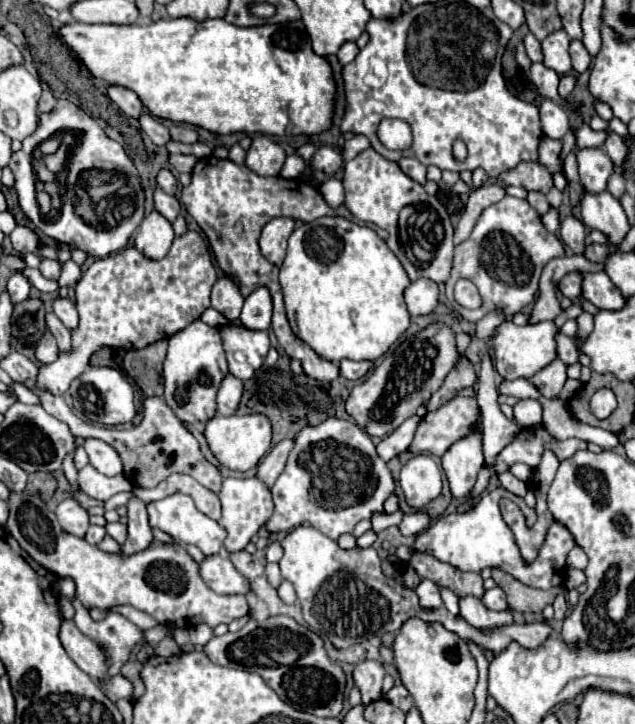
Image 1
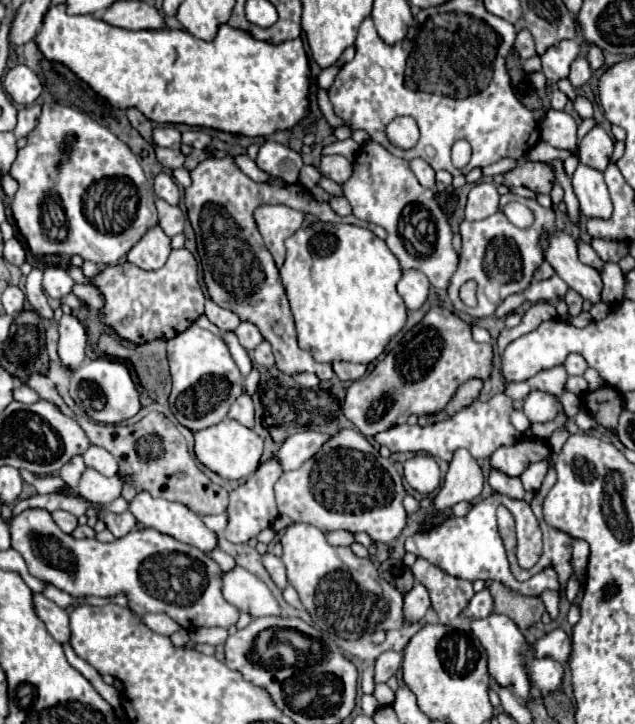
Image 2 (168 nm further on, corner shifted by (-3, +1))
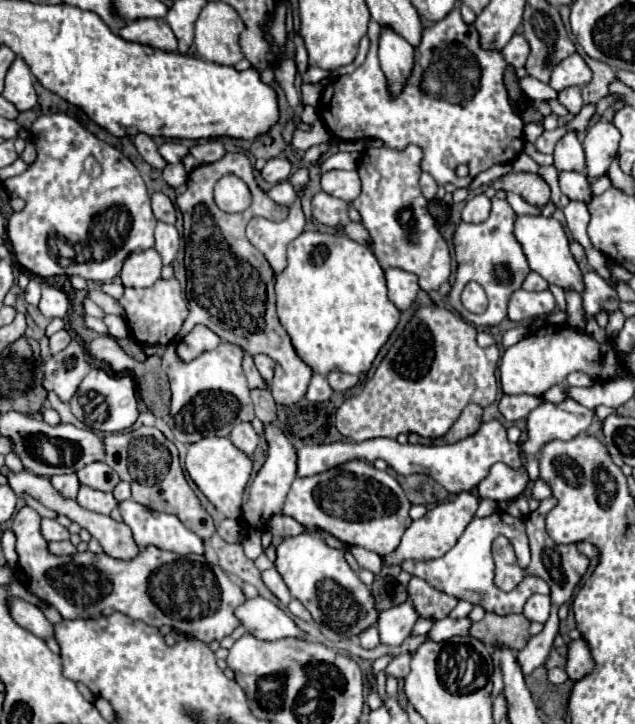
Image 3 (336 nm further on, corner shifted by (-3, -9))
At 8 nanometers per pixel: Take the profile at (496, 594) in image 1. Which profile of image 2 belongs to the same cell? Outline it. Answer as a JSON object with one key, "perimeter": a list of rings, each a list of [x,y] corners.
{"perimeter":[[[484,588],[482,592],[474,594],[472,600],[468,602],[468,606],[462,610],[462,618],[466,620],[478,620],[478,618],[486,618],[490,614],[490,606],[492,606],[492,598],[490,592]]]}

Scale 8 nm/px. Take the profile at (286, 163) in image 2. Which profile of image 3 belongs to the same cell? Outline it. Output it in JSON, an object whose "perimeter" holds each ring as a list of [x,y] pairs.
{"perimeter":[[[270,158],[260,174],[270,184],[286,182],[290,178],[290,174],[292,174],[292,164],[286,158]]]}

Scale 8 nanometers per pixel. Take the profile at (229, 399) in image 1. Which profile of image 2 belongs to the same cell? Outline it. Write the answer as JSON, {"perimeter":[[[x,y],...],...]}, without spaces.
{"perimeter":[[[242,394],[242,396],[234,402],[234,406],[232,406],[230,412],[228,412],[228,418],[238,420],[238,422],[240,422],[242,426],[246,426],[246,428],[252,428],[252,426],[254,426],[254,406],[252,406],[252,400],[250,400],[248,394]]]}

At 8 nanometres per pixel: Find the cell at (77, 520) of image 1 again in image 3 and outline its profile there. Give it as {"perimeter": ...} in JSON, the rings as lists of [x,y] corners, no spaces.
{"perimeter":[[[44,518],[42,520],[42,536],[52,542],[52,540],[68,540],[70,538],[70,532],[68,528],[64,528],[62,524],[58,524],[56,520],[50,520],[50,518]]]}

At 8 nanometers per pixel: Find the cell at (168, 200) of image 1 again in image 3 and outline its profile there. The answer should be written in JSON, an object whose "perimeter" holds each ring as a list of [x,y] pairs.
{"perimeter":[[[158,222],[156,224],[156,244],[154,248],[160,252],[162,262],[170,264],[176,258],[176,252],[180,248],[180,234],[174,224]]]}

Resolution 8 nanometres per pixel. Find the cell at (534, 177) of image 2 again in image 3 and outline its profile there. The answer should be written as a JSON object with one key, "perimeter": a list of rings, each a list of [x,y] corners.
{"perimeter":[[[510,172],[500,178],[500,188],[506,192],[520,194],[528,204],[544,206],[550,200],[550,186],[542,176],[530,172]]]}

